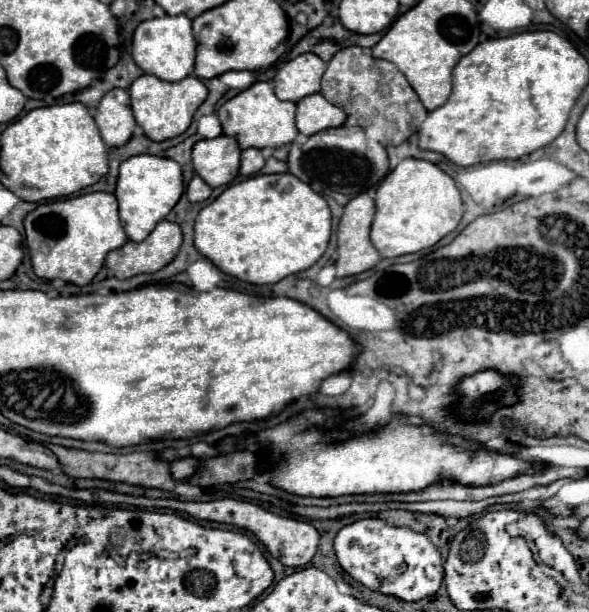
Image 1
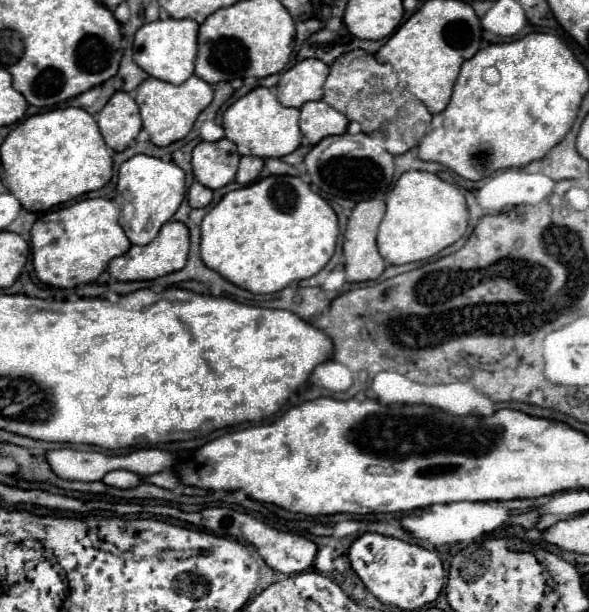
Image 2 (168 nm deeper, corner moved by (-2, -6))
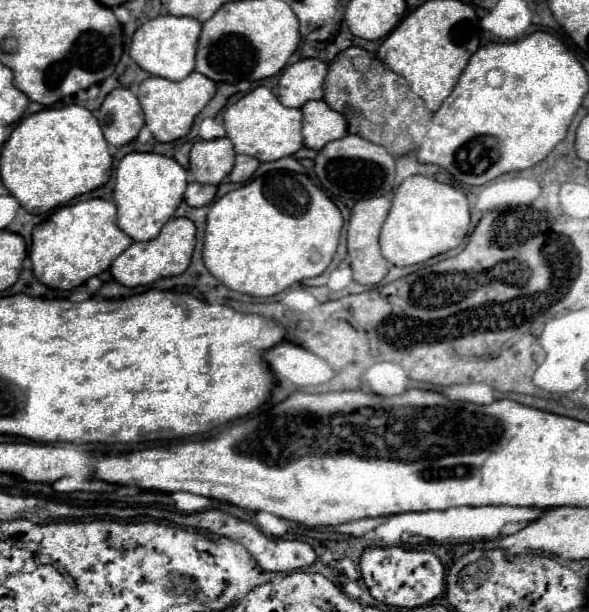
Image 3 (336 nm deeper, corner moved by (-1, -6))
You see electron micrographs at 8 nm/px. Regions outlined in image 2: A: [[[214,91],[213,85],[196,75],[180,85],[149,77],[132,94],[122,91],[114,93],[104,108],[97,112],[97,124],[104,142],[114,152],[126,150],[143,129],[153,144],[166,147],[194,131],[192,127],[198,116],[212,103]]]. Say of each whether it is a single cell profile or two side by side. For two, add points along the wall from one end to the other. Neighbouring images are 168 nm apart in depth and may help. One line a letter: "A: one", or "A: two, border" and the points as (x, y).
A: two, border (132, 94), (133, 99), (137, 103), (143, 128)

